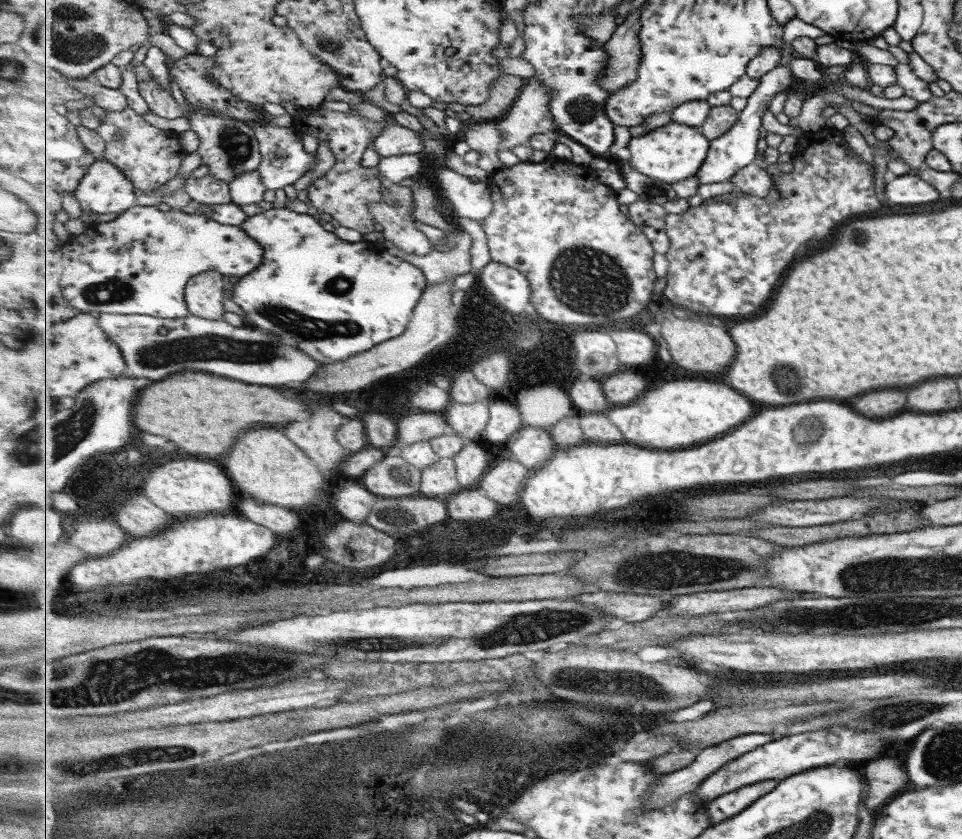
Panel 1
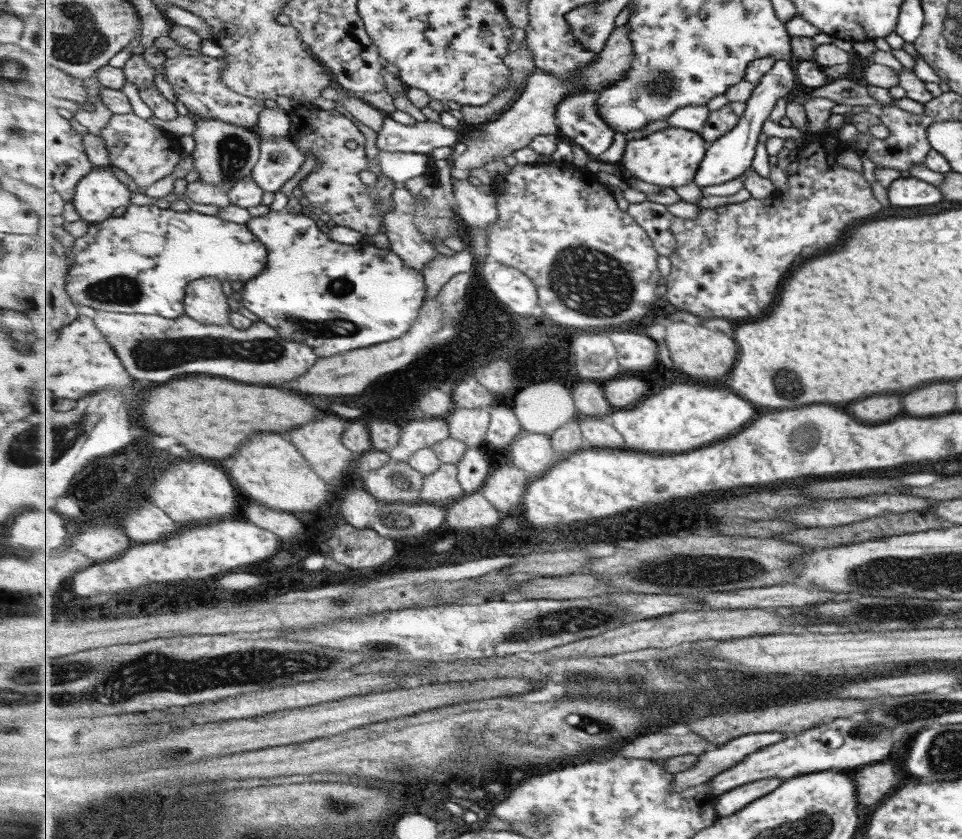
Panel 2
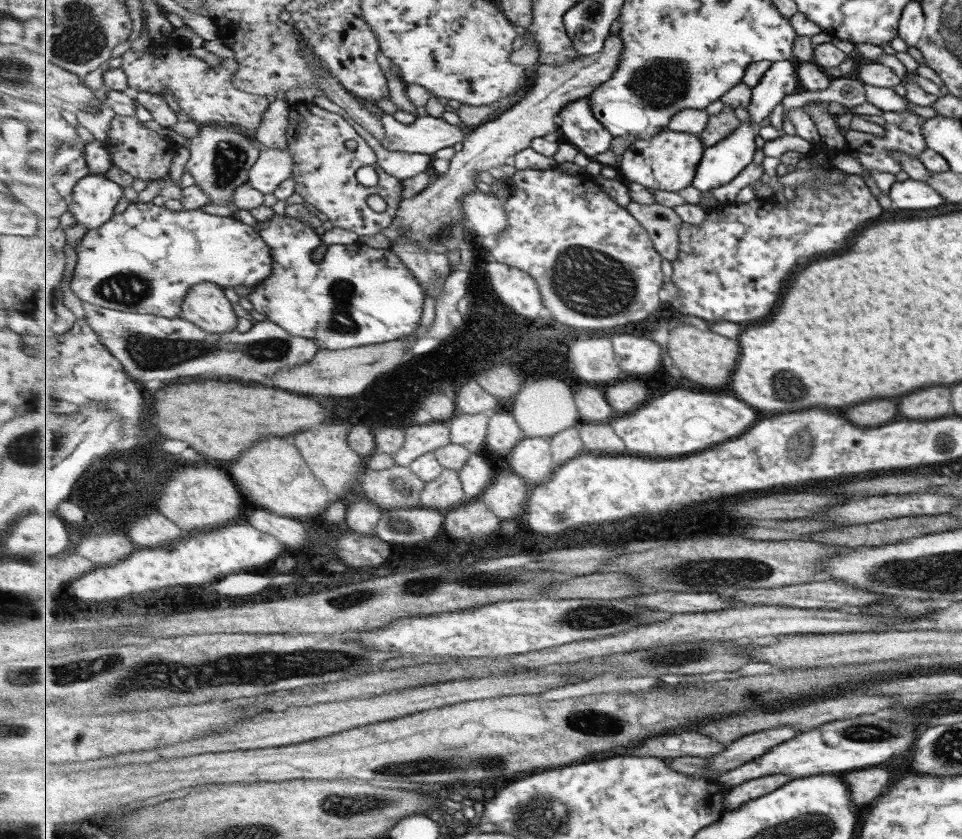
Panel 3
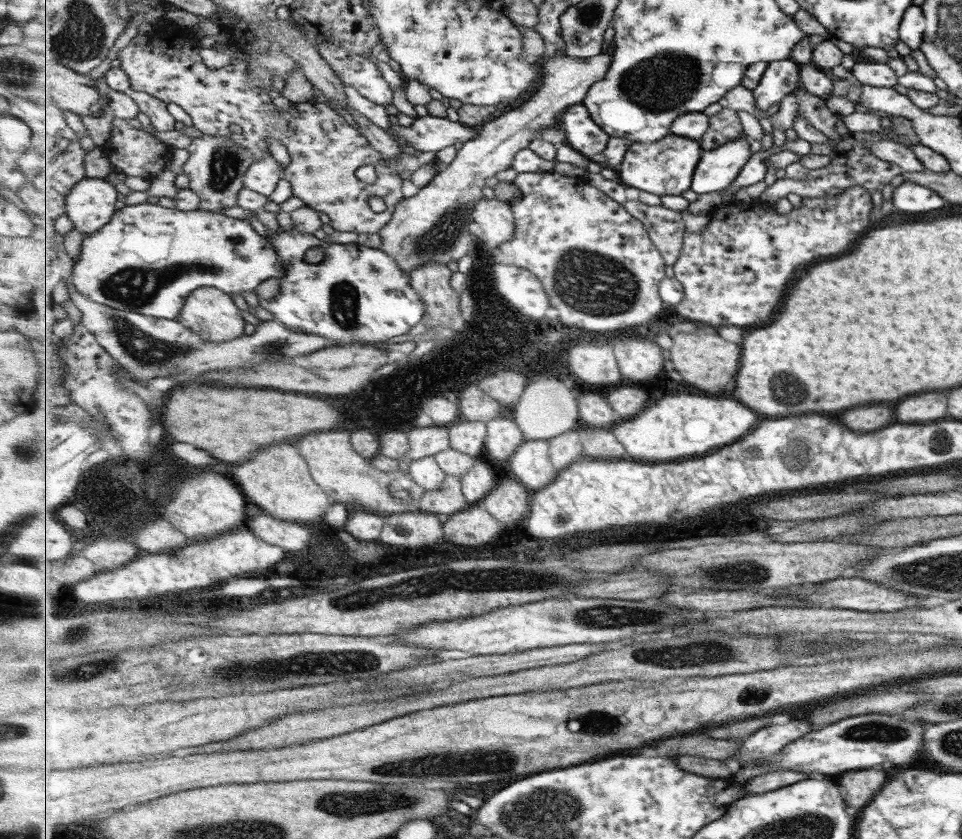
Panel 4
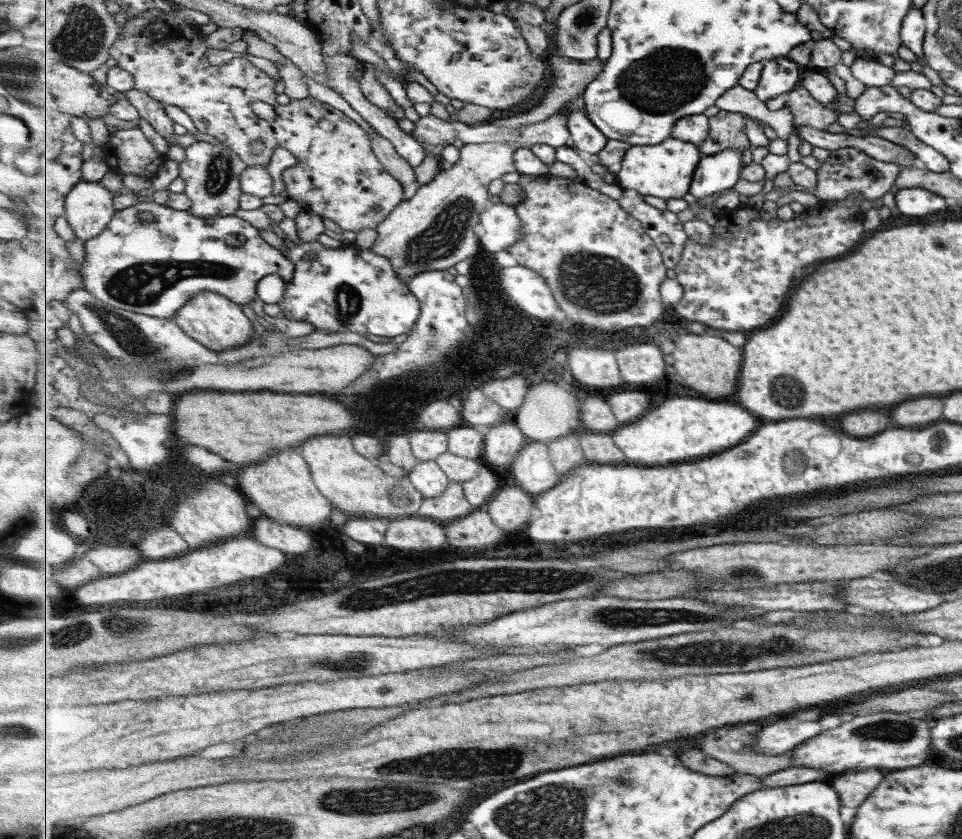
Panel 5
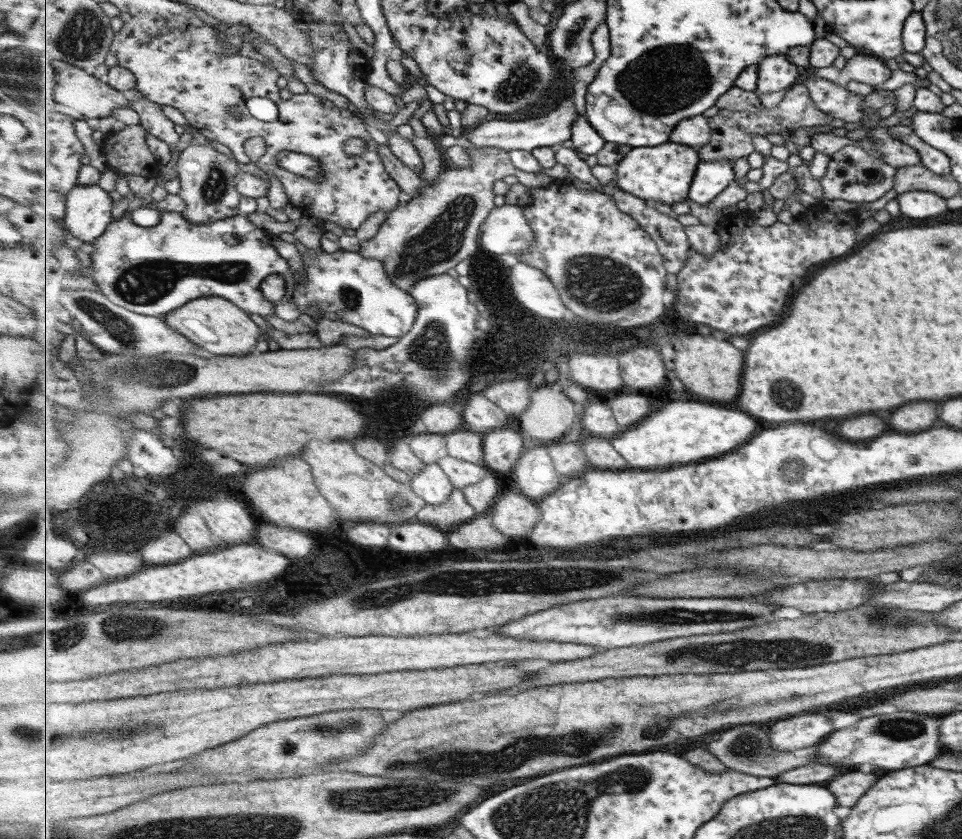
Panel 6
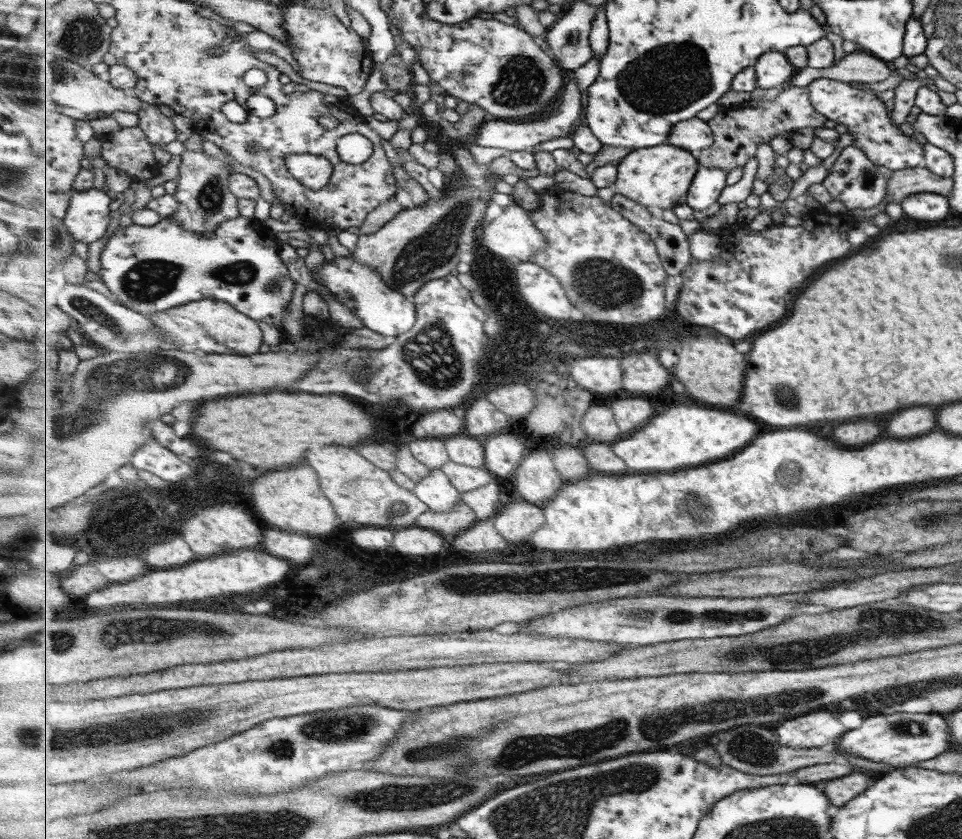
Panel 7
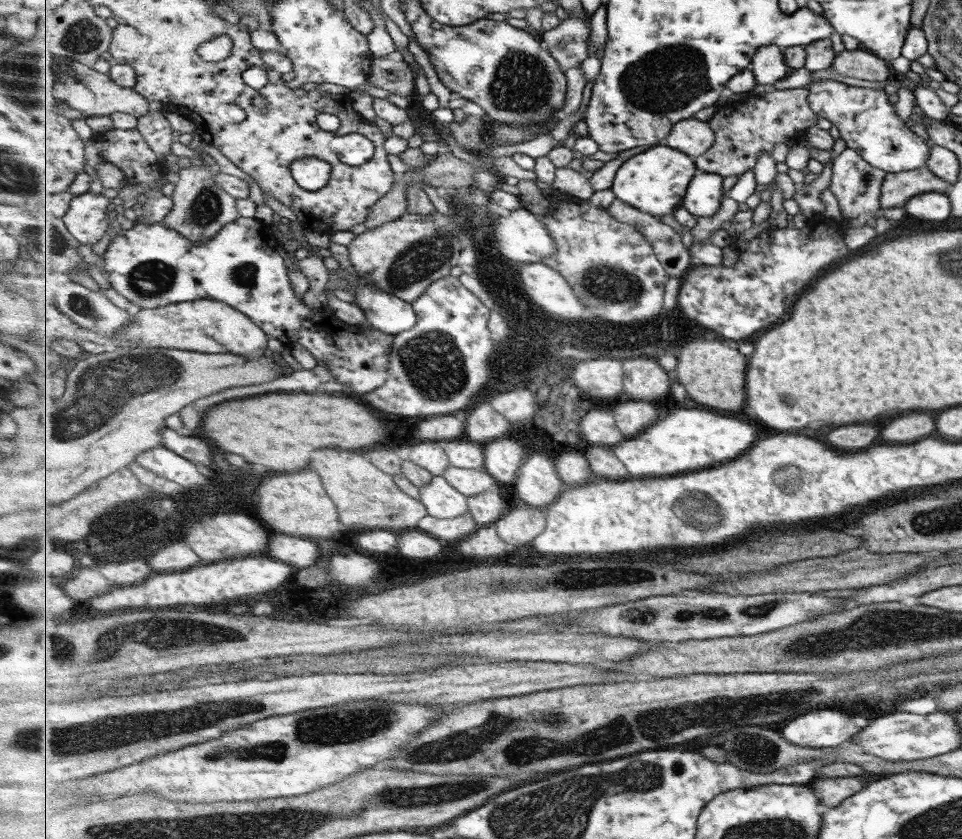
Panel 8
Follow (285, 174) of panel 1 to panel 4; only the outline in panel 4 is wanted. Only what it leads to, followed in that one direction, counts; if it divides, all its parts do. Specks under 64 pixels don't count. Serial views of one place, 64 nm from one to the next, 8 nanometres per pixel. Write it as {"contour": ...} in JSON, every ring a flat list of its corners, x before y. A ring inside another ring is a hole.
{"contour":[[267,153,263,159,259,159,251,165,244,178,245,187,265,196,271,196,275,192,279,180,284,178,285,172,286,167,281,168,281,164,275,160,275,156]]}

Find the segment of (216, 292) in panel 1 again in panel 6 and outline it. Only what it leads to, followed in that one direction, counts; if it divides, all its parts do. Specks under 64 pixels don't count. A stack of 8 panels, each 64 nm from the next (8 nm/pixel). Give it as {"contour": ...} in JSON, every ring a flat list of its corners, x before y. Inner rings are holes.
{"contour":[[206,296,184,304,181,308,163,316,163,319,208,352,232,355,237,352,247,354,255,348,257,340,261,339,259,326,247,314,248,312,239,308,239,305,222,296]]}

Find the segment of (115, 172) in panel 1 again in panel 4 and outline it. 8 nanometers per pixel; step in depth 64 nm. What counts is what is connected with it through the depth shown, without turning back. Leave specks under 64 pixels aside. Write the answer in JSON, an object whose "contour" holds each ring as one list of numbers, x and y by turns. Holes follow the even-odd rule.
{"contour":[[99,177,80,180,66,197,67,214,84,236,99,232,117,210,117,188]]}

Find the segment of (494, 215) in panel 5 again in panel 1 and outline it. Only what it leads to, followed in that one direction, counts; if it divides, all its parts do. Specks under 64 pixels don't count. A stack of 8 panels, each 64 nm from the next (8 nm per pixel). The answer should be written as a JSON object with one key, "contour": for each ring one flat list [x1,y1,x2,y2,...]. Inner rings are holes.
{"contour":[[444,166,437,172,440,193,453,206,455,218,475,219,482,222,493,210,492,192,487,182,472,182,469,177]]}

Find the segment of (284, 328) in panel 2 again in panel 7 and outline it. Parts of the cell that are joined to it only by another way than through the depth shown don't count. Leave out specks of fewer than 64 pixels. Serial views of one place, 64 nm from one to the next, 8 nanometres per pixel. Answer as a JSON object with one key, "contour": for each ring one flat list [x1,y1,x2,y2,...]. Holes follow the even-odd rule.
{"contour":[[352,255,348,257,334,257,333,262,324,262,318,272,322,284,328,288,330,294,347,308,349,308,358,318,362,320,362,324,379,334,384,335,386,338,396,338,399,335,409,332,418,319,418,310,413,298,405,296,397,289,391,288,382,274,378,274,378,270,373,266,365,266]]}

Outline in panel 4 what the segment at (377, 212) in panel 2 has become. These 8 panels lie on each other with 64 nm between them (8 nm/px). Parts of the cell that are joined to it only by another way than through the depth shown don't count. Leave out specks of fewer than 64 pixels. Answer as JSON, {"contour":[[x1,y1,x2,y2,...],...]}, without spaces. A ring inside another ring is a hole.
{"contour":[[165,20,163,26,157,26,154,34,146,46,129,44,126,48,117,53,117,59,121,61,120,67,130,76,131,90,148,92,157,98,163,99,166,103,173,102,184,109,192,118,194,126,197,126,204,135,231,136,238,145,243,145,252,152,254,159,263,159,269,153,265,139,279,139,288,150,291,162,286,167,284,179,291,184,293,196,297,196,308,207,325,213,331,220,334,229,343,232,355,232,377,235,382,228,385,228,393,218,395,209,403,200,403,178,394,170,387,167,381,160,382,154,368,140,367,133,361,135,353,126,349,126,337,112,329,105,316,102,293,103,290,110,278,110,274,100,269,96,270,88,262,88,254,84,254,78,248,73,248,63,243,60,233,59,231,62,219,69,212,69,205,66,203,58,199,56,200,44,189,42,189,31,193,30,171,25],[370,164,375,168,377,174,374,183,367,184,355,176,357,168],[379,196,386,204,386,209,380,213,373,212,369,206,369,198]]}

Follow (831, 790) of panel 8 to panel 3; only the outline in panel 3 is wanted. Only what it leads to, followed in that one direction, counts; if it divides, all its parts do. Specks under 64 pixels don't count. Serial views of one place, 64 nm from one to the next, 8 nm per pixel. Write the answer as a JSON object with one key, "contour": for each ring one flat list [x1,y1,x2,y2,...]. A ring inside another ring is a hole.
{"contour":[[867,767,864,769,855,769,845,772,847,775,846,784,851,784,851,790,855,792,855,804,865,806,869,802,873,802,873,798,881,796,885,792,885,788,891,784,891,776,885,768]]}

